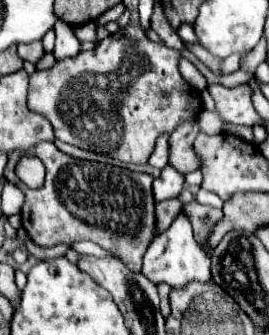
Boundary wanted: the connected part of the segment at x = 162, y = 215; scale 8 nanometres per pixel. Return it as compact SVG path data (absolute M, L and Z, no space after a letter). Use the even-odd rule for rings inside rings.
M170 198L166 202L158 202L156 204L156 228L158 228L158 234L162 234L172 222L174 218L180 214L182 210L182 202L178 198Z

